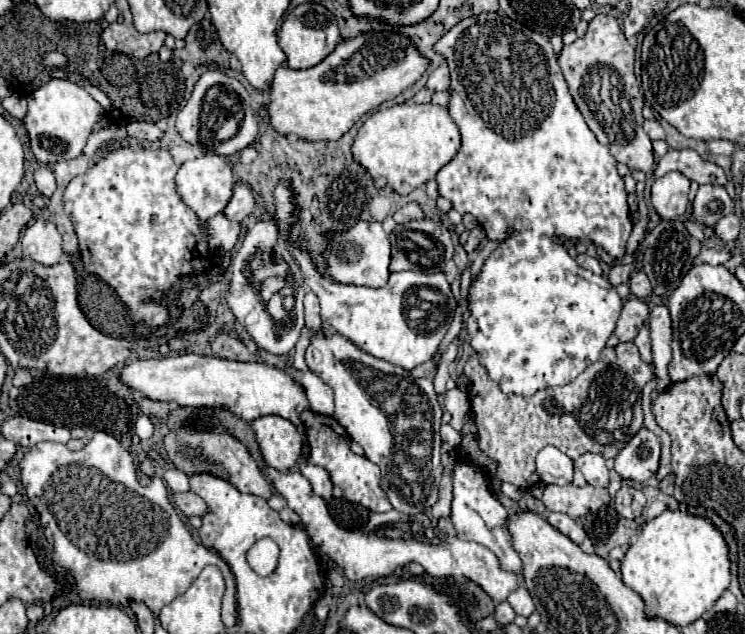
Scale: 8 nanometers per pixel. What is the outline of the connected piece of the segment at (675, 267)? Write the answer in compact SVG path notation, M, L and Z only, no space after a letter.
M661 220L645 238L643 260L641 260L641 268L651 280L653 294L671 296L673 290L679 286L683 274L687 270L691 270L693 260L699 256L699 252L701 252L701 242L687 232L687 228L683 226L681 220Z

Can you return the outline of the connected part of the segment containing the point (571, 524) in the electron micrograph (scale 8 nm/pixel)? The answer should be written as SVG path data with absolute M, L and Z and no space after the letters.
M551 512L551 514L547 514L547 522L549 522L555 530L559 530L561 534L569 536L575 544L581 544L581 542L587 538L583 526L581 526L579 522L575 522L575 520L571 520L571 518L565 516L565 514L553 514L553 512Z

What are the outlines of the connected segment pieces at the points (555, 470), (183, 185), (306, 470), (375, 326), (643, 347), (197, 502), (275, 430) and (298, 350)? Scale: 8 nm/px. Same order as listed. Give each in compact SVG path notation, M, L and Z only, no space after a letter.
M545 446L537 454L537 474L543 484L569 484L573 480L573 460L555 446Z
M205 154L201 158L185 162L175 176L175 184L177 184L179 198L197 214L199 220L205 222L205 220L213 218L215 214L219 214L225 208L225 204L231 200L235 176L233 176L233 170L231 170L229 162L225 160L225 156Z
M301 462L299 470L301 470L301 474L309 480L313 492L315 492L317 496L321 496L323 500L329 502L331 496L333 496L333 484L331 484L331 480L329 480L329 474L327 474L323 468L311 466L309 462Z
M295 248L295 258L307 284L321 302L321 318L361 350L405 370L413 370L415 366L421 366L435 356L437 346L443 340L449 328L449 320L453 320L457 308L457 300L443 272L431 276L415 274L411 270L393 272L385 288L375 290L365 286L333 284L333 280L315 272L311 258L299 248Z
M645 324L641 330L639 330L639 336L635 338L635 346L639 348L641 352L641 360L647 362L647 364L653 364L651 360L651 340L649 340L649 326Z
M183 492L183 494L175 494L175 504L177 508L185 514L185 516L205 516L209 512L207 504L203 498L199 498L193 492Z
M261 416L251 422L251 428L267 466L283 472L297 464L303 438L289 420L281 416Z
M303 328L301 338L299 338L297 346L295 346L295 356L293 356L293 368L295 368L297 372L307 372L307 370L309 370L307 364L305 364L305 348L307 348L307 346L309 346L309 330Z

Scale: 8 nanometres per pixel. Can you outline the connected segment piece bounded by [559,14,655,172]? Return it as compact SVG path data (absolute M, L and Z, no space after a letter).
M597 14L589 22L587 34L577 38L571 46L563 46L559 54L559 66L569 84L569 92L597 140L611 150L617 162L651 172L655 158L651 138L643 130L643 96L633 74L633 64L635 50L627 42L619 20L609 14Z

